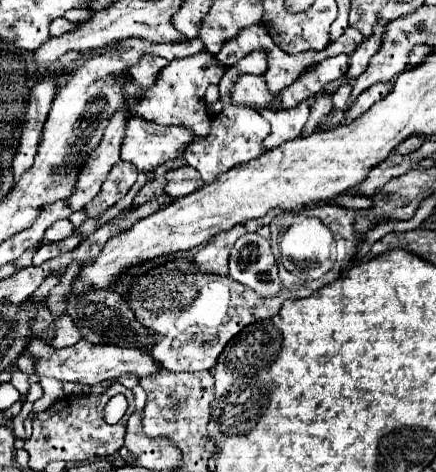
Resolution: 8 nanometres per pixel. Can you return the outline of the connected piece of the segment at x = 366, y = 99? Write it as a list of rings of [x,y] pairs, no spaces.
[[[377,83],[373,87],[369,87],[367,91],[363,91],[361,97],[357,97],[357,101],[353,103],[353,107],[347,111],[347,121],[355,121],[357,117],[361,117],[361,113],[365,113],[367,109],[371,109],[389,91],[391,91],[391,85],[389,83]]]

